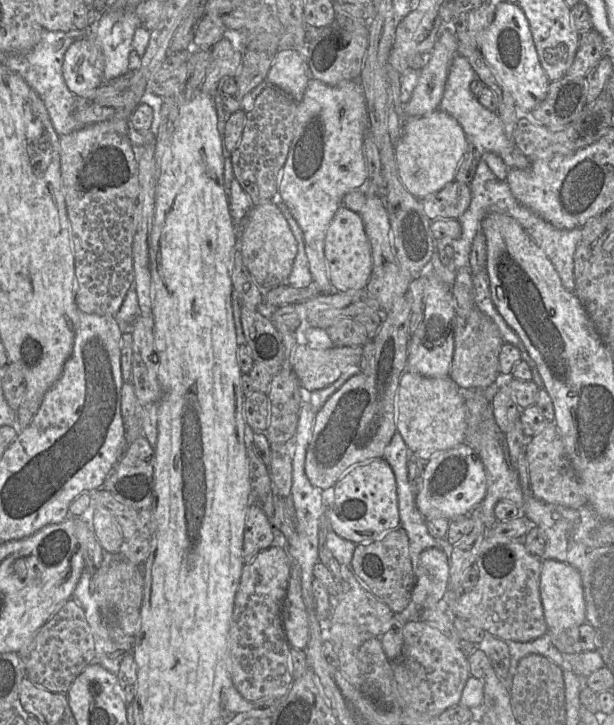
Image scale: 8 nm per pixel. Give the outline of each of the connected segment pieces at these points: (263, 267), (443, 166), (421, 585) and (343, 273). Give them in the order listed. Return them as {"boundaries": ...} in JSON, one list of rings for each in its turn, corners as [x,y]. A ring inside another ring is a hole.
{"boundaries":[[[[274,203],[253,205],[248,211],[241,233],[240,250],[244,265],[261,289],[286,283],[297,253],[297,242],[285,217]]],[[[441,109],[420,117],[406,117],[394,147],[397,171],[402,184],[419,200],[438,192],[455,181],[456,171],[466,147],[467,138],[461,125]]],[[[433,547],[423,551],[415,573],[411,606],[423,610],[441,601],[448,590],[449,573],[449,559],[443,550]]],[[[341,205],[336,211],[325,236],[324,255],[332,288],[337,292],[365,289],[372,271],[368,237],[359,213]]]]}

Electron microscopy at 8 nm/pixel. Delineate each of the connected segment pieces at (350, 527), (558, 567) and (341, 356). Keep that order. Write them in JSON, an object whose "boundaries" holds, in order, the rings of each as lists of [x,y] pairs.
{"boundaries":[[[[385,459],[353,466],[336,483],[332,493],[322,491],[322,495],[334,532],[357,545],[373,542],[401,526],[396,478]]],[[[542,560],[540,593],[548,630],[566,631],[586,622],[581,575],[573,566],[557,560]]],[[[298,344],[291,367],[303,391],[312,392],[333,384],[348,366],[359,365],[362,351],[362,347],[314,349]]]]}

